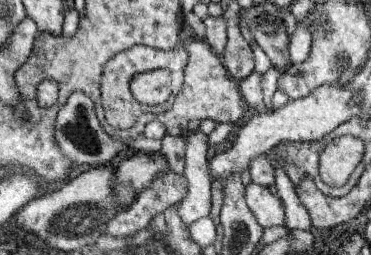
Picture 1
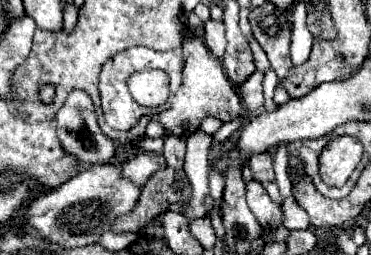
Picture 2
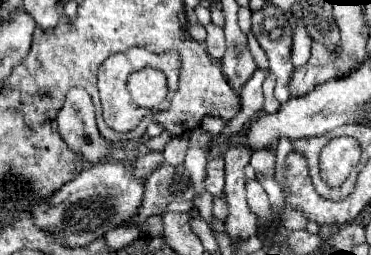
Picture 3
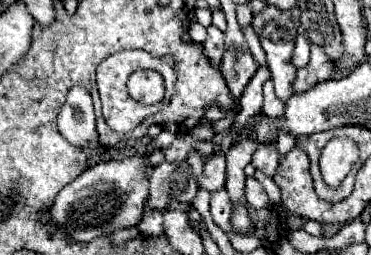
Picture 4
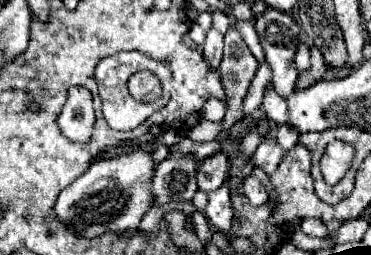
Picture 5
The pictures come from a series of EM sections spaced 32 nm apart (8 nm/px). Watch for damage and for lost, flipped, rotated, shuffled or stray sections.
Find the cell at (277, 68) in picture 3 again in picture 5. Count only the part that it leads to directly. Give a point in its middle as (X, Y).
(278, 33)

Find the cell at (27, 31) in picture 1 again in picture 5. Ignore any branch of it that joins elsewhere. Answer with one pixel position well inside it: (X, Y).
(0, 40)

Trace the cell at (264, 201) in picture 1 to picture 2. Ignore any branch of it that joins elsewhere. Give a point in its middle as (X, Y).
(267, 213)

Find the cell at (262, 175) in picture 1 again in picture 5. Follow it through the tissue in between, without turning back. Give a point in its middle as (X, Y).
(268, 156)

